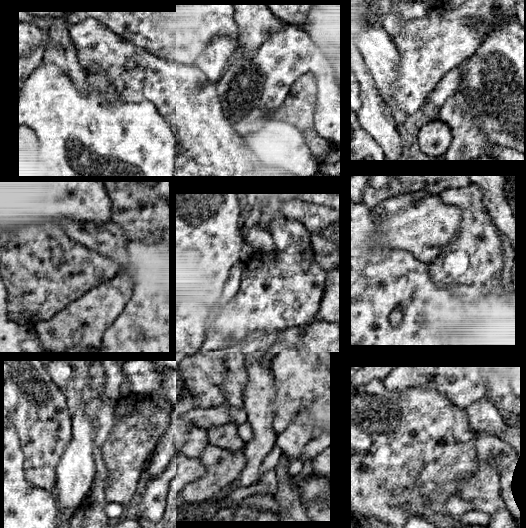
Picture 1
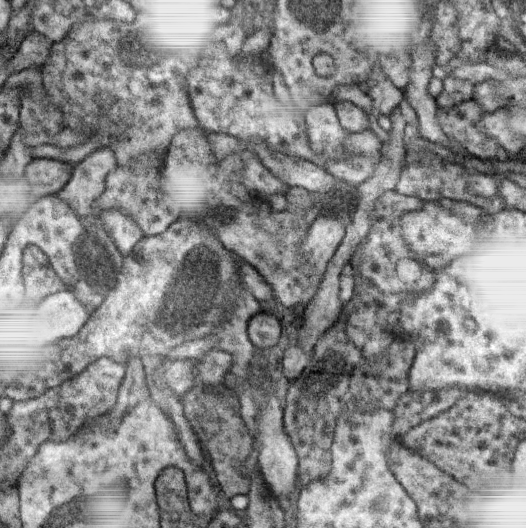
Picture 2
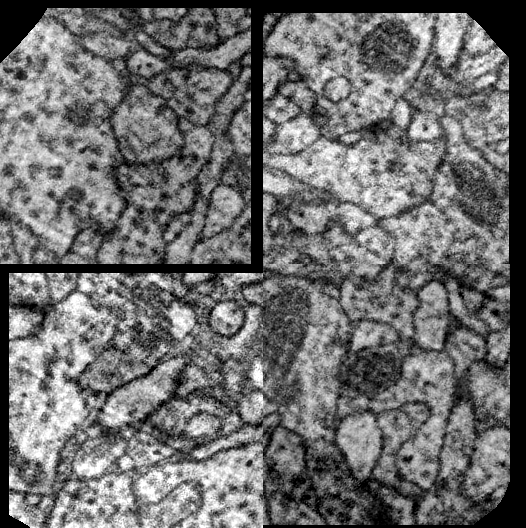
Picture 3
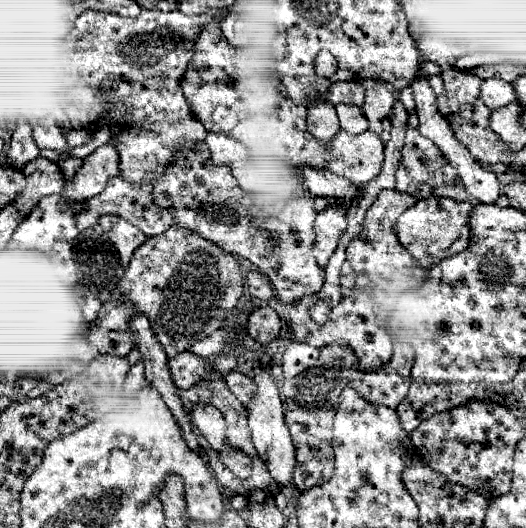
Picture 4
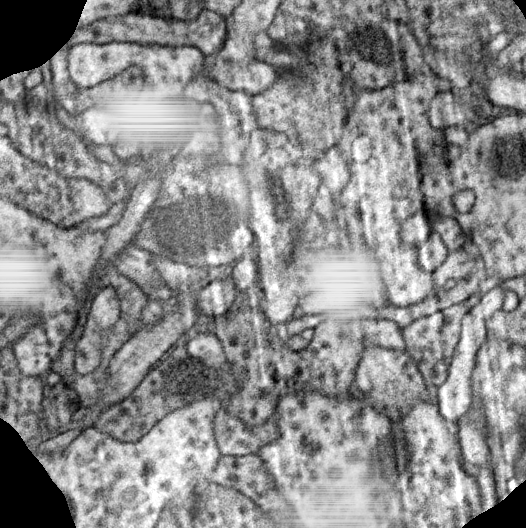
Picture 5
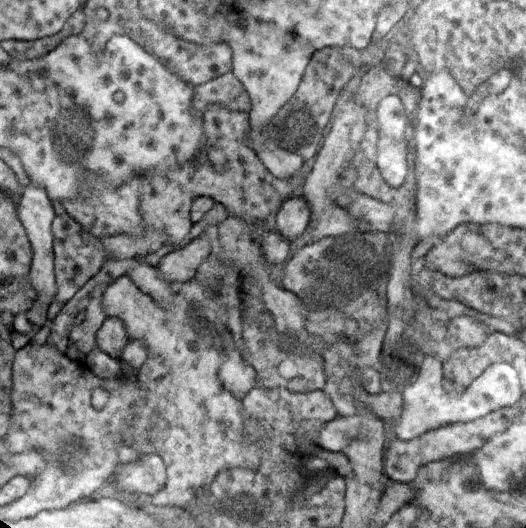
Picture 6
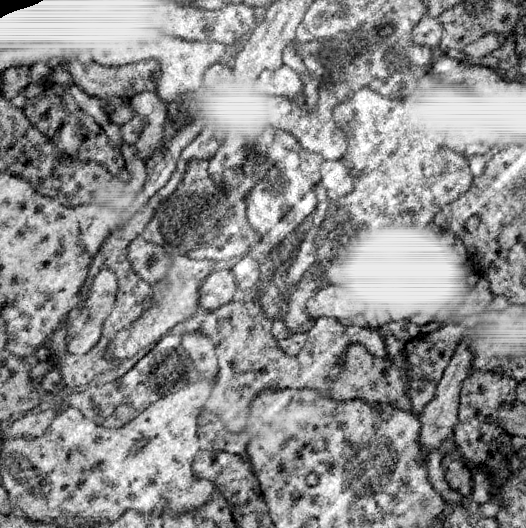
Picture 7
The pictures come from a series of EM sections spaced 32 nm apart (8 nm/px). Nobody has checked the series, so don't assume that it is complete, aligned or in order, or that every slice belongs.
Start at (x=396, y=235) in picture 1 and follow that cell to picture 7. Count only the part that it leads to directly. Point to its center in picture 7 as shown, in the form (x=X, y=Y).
(x=374, y=380)

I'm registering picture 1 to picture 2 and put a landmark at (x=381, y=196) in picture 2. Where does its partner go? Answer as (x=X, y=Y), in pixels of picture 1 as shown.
(x=483, y=188)

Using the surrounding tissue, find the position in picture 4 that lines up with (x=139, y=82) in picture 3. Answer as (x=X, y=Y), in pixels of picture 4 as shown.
(x=473, y=202)

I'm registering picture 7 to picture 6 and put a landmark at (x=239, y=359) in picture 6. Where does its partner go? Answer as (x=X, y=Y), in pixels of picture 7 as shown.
(x=329, y=191)

